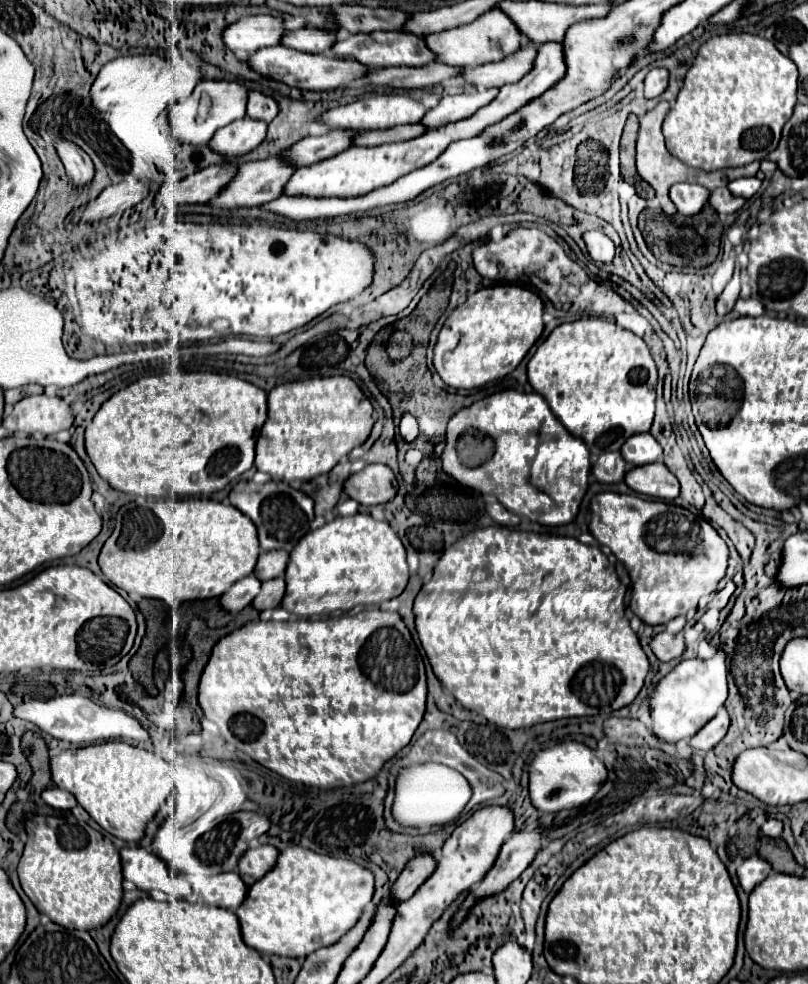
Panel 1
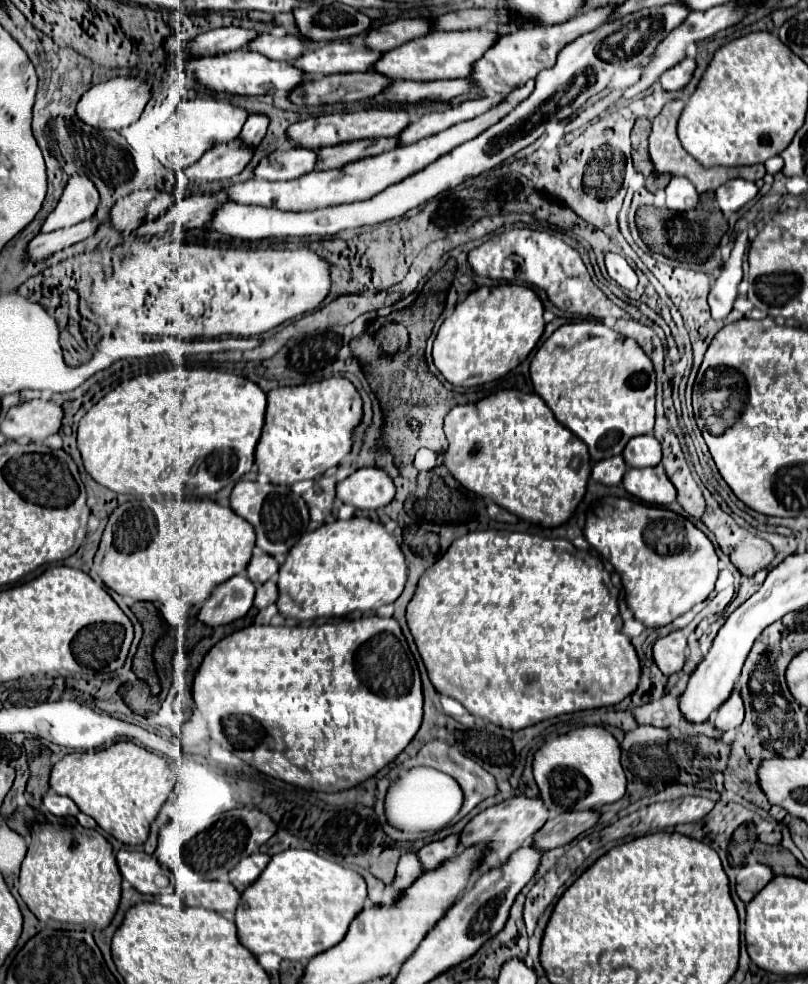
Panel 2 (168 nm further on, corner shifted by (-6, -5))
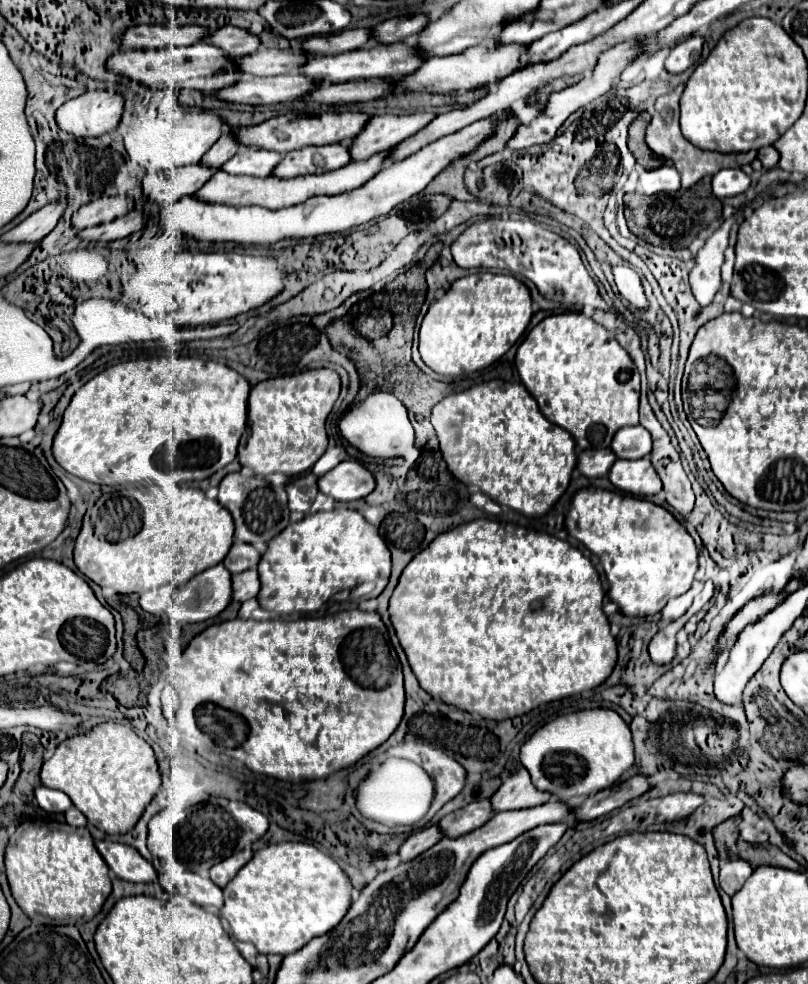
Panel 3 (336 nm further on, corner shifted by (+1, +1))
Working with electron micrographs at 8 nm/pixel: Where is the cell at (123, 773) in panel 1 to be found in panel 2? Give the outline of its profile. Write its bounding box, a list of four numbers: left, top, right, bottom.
[49,740,175,846]

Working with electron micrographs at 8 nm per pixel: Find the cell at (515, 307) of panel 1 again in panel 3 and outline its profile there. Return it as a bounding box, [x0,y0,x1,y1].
[420,272,532,376]

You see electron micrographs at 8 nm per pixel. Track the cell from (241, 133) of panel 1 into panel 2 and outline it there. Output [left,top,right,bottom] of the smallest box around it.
[185,138,253,184]

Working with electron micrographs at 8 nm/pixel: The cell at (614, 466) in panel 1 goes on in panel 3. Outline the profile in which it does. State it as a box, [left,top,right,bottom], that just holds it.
[578,448,616,478]

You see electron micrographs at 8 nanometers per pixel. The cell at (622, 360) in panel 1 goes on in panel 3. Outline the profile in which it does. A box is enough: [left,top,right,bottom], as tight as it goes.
[516,311,640,450]

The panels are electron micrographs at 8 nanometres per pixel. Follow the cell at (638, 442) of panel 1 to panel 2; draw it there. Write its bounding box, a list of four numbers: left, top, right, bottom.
[623,434,661,468]

